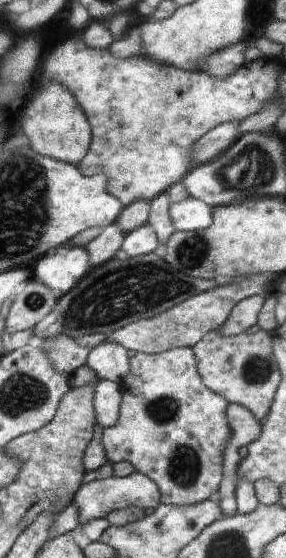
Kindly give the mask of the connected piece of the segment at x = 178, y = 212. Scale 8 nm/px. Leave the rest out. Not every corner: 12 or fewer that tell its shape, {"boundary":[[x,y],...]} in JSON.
{"boundary":[[189,196],[169,208],[174,229],[207,230],[212,207]]}

